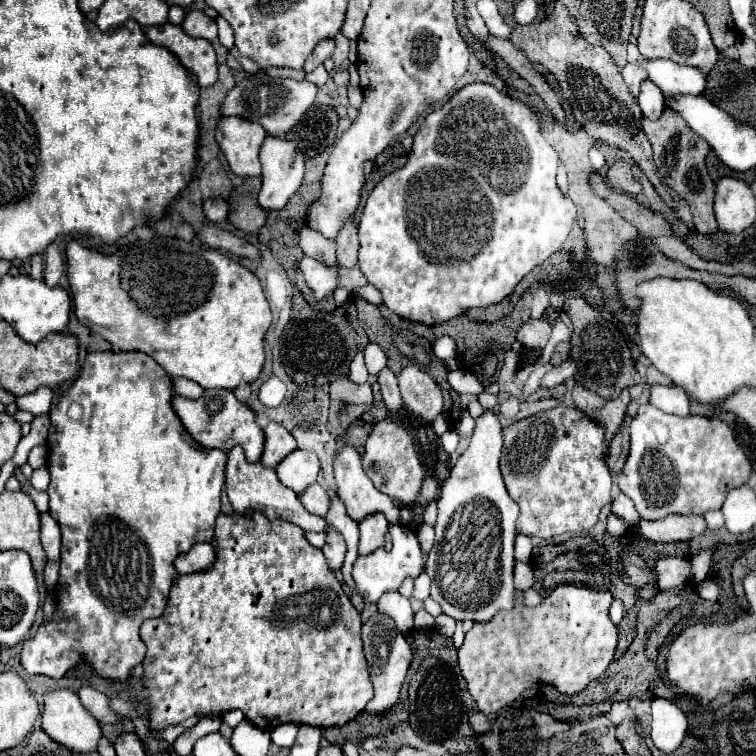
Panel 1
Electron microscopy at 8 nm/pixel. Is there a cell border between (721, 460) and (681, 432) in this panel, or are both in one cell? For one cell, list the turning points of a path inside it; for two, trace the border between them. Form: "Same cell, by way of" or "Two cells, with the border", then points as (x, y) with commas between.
Same cell, by way of (692, 447)

